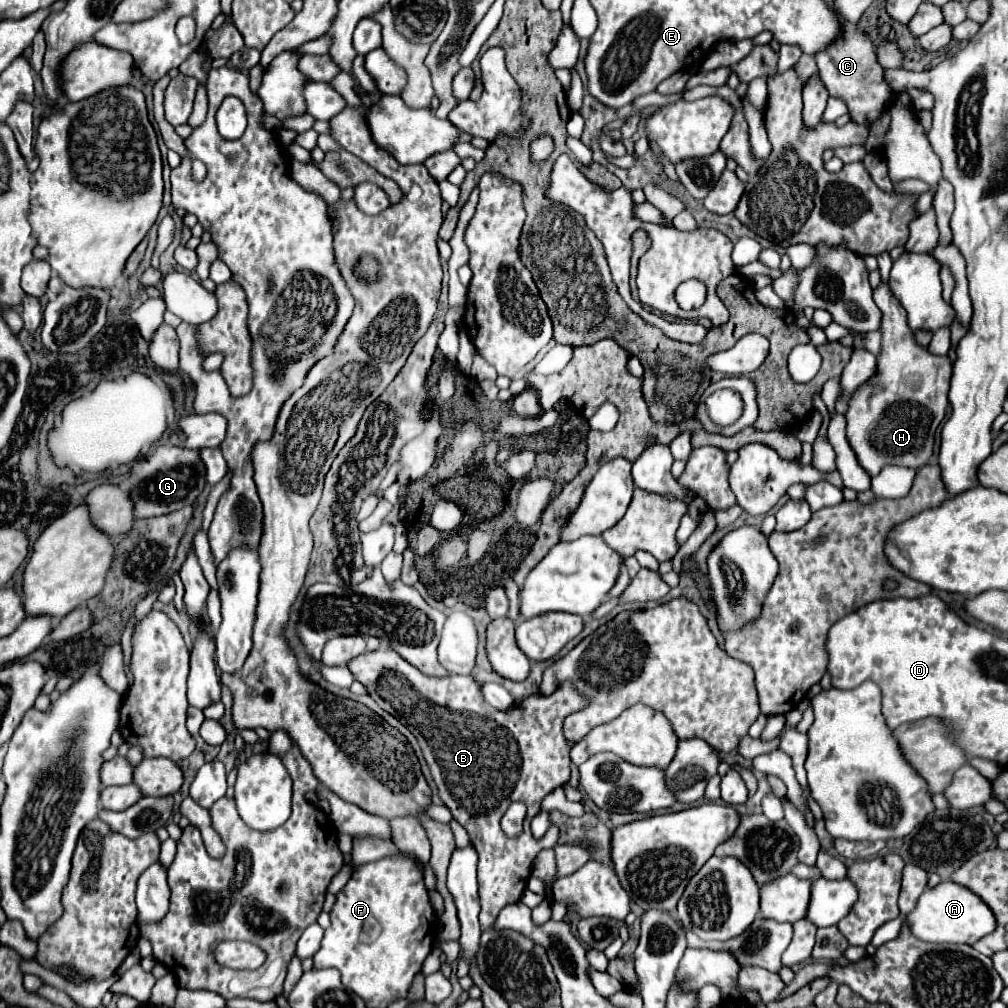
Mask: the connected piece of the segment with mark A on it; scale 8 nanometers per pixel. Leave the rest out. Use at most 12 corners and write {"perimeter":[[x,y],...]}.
{"perimeter":[[954,881],[926,889],[906,923],[922,941],[966,943],[996,919]]}

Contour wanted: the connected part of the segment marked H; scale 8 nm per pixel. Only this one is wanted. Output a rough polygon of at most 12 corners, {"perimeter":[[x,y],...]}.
{"perimeter":[[888,283],[878,371],[852,395],[848,443],[870,477],[932,457],[948,357],[914,341]]}

